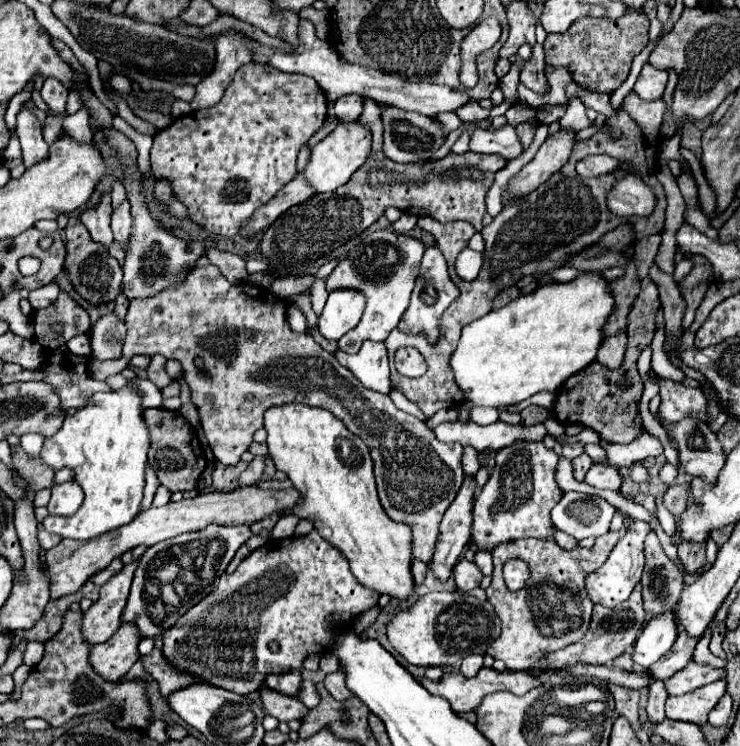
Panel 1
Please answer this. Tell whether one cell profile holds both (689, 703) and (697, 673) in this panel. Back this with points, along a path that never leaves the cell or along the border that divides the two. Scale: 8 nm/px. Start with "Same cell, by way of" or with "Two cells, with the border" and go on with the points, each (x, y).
Two cells, with the border (670, 696), (690, 693), (699, 689), (699, 687), (704, 687), (724, 678)

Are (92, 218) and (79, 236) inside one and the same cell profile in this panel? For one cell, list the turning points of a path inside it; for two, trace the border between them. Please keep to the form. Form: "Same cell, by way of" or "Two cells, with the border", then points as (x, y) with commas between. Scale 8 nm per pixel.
Two cells, with the border (80, 219), (91, 234), (93, 241), (107, 248)

